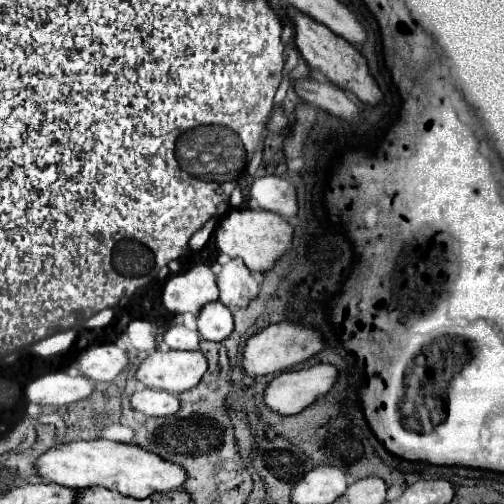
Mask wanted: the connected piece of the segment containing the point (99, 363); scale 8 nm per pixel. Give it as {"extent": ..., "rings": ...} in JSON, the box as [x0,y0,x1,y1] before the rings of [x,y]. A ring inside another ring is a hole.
{"extent":[74,345,128,383],"rings":[[[116,345],[90,347],[74,361],[74,367],[94,383],[114,381],[118,373],[126,369],[126,365],[128,365],[128,355]]]}

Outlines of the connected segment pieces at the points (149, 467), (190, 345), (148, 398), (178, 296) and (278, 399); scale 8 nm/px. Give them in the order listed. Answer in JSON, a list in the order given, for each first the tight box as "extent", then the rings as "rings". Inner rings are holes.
[{"extent":[34,439,186,497],"rings":[[[90,439],[90,441],[70,441],[58,443],[46,453],[42,453],[34,463],[36,473],[42,479],[52,483],[64,485],[68,489],[82,489],[82,487],[106,487],[110,491],[118,491],[128,497],[144,497],[152,495],[152,491],[172,491],[182,485],[186,479],[182,467],[160,459],[158,455],[148,455],[142,447],[116,443],[108,439]]]},{"extent":[164,325,200,349],"rings":[[[168,325],[164,333],[164,343],[170,349],[198,349],[200,347],[200,335],[196,329],[188,329],[184,325]]]},{"extent":[130,389,178,417],"rings":[[[142,389],[130,397],[130,405],[134,411],[138,411],[146,417],[164,417],[164,415],[172,415],[172,411],[176,411],[178,399],[174,395],[168,395],[168,391]]]},{"extent":[162,265,216,315],"rings":[[[206,265],[188,267],[172,275],[162,289],[162,303],[170,313],[192,313],[198,315],[204,303],[216,301],[214,273]]]},{"extent":[264,365,338,417],"rings":[[[314,365],[302,371],[284,371],[264,389],[264,405],[280,417],[296,415],[314,399],[328,393],[338,379],[334,365]]]}]

